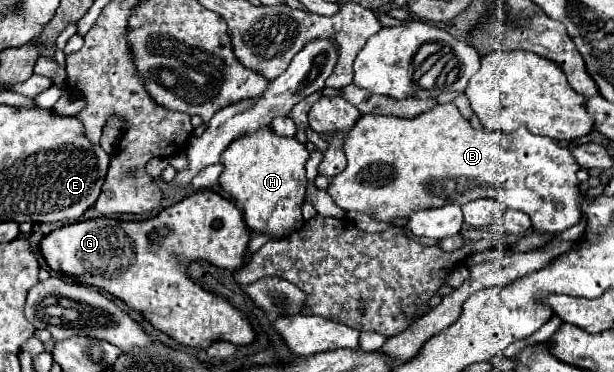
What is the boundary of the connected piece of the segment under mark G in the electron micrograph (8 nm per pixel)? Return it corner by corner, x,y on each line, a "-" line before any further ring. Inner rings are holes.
204,190
190,194
148,220
122,222
114,218
94,218
62,226
44,236
42,256
54,272
124,300
182,346
208,348
218,340
246,346
256,340
256,332
246,314
226,298
194,284
186,270
188,264
196,260
206,260
228,270
242,268
248,242
250,230
244,214
230,200
212,190

